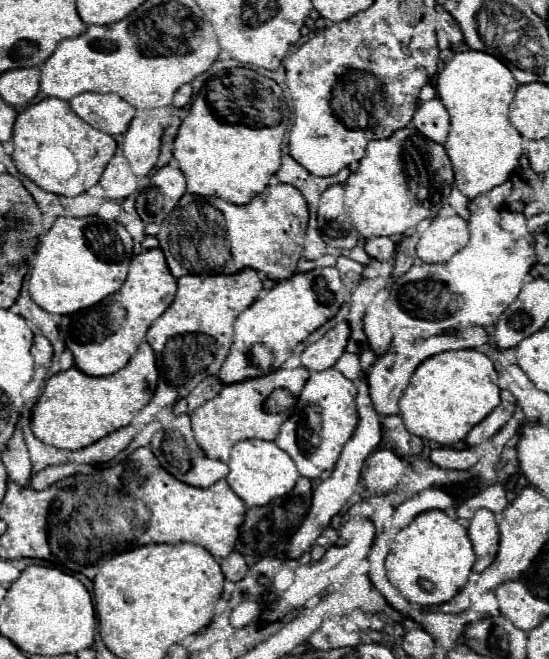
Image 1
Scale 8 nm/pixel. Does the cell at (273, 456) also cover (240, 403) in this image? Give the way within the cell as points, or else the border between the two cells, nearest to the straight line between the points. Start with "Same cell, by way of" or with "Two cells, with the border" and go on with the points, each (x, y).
Two cells, with the border (228, 461), (230, 449), (238, 441), (242, 441), (242, 439), (266, 439), (266, 441), (276, 439)

